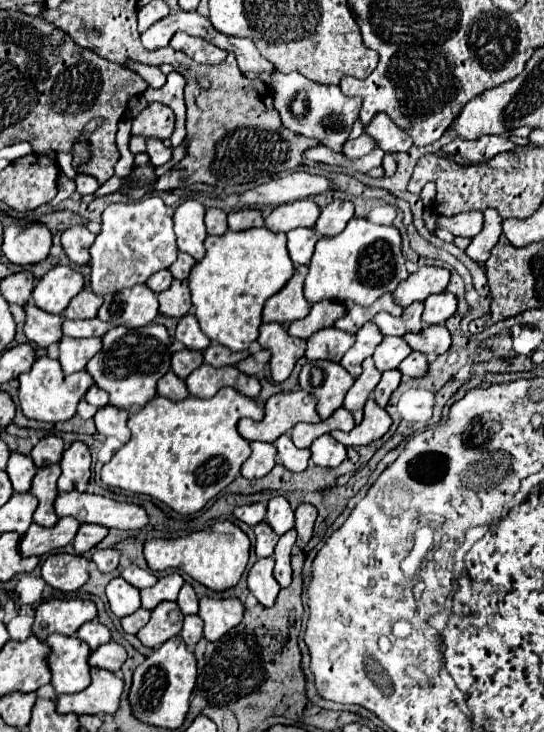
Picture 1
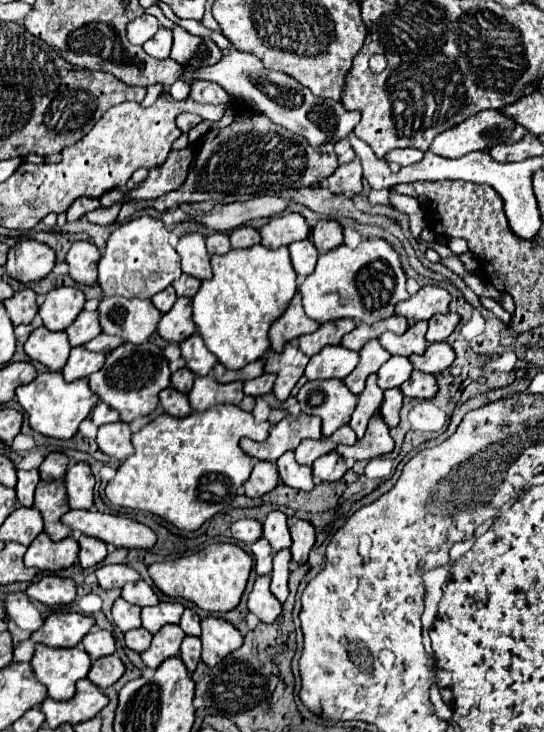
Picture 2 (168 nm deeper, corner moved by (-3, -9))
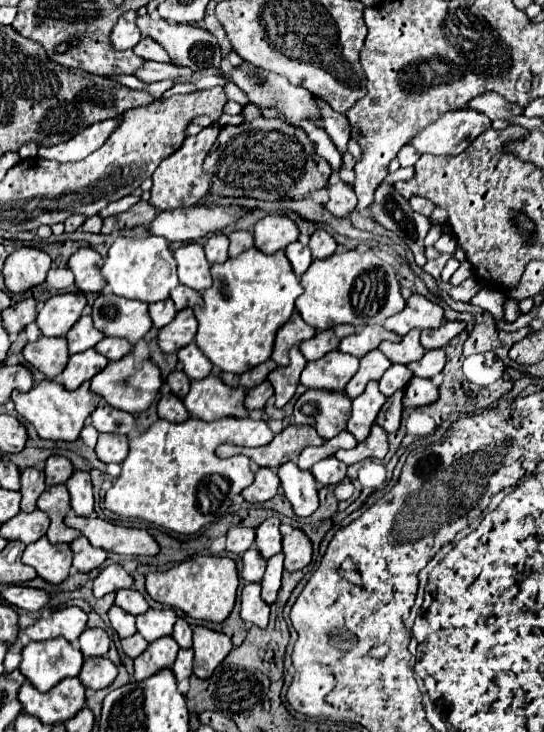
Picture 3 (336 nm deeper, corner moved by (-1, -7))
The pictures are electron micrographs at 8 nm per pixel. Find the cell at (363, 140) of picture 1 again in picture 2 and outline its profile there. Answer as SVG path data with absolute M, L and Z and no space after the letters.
M355 158L353 162L341 164L329 178L331 192L343 194L343 192L361 192L363 190L363 168L361 162Z

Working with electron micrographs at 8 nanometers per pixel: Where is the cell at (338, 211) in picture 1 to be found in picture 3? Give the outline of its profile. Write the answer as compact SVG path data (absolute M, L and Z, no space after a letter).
M319 228L319 230L311 236L311 240L309 240L309 248L311 248L311 252L313 252L313 258L323 260L323 258L327 258L327 256L331 256L331 254L335 252L337 242L335 242L333 236L329 236L323 228Z

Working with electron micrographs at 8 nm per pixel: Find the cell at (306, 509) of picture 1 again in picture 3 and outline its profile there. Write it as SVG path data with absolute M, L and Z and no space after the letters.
M293 530L289 536L283 536L283 554L285 570L295 572L305 568L311 562L311 542L301 530Z

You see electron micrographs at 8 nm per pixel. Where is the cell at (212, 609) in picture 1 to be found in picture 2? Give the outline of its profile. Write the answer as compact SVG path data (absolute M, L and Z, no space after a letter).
M205 616L205 618L201 618L201 628L203 628L201 660L207 666L215 666L231 650L237 650L243 644L243 634L231 622L227 622L223 618Z

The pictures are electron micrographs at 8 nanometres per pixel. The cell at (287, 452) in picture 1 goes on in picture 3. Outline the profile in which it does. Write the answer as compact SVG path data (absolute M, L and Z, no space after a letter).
M295 462L283 464L277 470L283 486L283 494L291 502L295 516L307 518L319 508L317 498L317 480L309 470L301 470Z

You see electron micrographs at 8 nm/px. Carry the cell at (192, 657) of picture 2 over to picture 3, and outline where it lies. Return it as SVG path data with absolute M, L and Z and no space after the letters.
M179 650L177 660L173 664L173 674L177 678L177 682L181 682L183 678L189 678L193 672L193 650Z

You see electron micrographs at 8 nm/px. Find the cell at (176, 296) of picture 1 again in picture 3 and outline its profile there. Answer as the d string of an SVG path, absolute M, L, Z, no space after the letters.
M187 308L185 312L177 312L175 320L159 330L159 350L165 354L177 352L193 342L195 332L197 332L197 320L193 316L193 310Z

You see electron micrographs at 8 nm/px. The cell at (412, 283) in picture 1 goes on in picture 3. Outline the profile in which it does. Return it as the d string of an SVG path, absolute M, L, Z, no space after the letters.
M413 294L407 300L403 312L385 320L383 328L389 332L395 332L399 336L405 336L413 328L425 330L425 328L439 328L441 324L443 324L443 308L439 304L427 300L425 296Z

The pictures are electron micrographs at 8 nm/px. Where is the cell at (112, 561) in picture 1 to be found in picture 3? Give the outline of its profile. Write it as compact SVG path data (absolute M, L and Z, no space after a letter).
M111 564L105 570L101 570L101 574L95 578L93 596L101 598L109 592L117 592L121 588L131 588L131 586L133 586L133 578L123 570L123 566Z

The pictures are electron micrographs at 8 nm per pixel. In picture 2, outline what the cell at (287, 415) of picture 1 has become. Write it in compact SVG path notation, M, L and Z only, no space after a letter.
M305 412L299 416L285 416L271 428L267 440L253 442L251 438L243 438L239 446L253 458L275 462L287 450L295 450L303 438L321 438L321 420L317 416Z

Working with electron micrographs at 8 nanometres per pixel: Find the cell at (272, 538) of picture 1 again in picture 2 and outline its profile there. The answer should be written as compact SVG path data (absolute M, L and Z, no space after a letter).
M259 538L253 546L251 546L251 552L253 552L253 558L255 558L255 570L257 574L269 574L271 572L271 562L273 562L273 548L269 546L269 542L265 538Z

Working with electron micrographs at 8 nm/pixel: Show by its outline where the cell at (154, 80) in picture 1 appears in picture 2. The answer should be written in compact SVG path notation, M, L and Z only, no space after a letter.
M181 113L177 116L177 126L183 130L183 132L189 132L193 126L197 126L201 122L201 118L194 113Z

